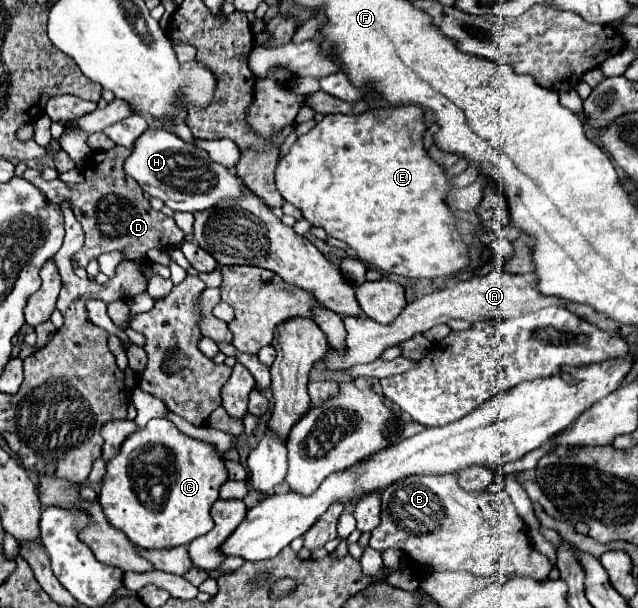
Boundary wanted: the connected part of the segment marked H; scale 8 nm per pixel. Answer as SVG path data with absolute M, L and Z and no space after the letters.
M149 128L135 142L135 148L125 162L125 172L139 180L149 196L157 196L169 208L185 212L211 210L221 200L241 198L245 190L251 192L231 168L213 162L205 150L183 142L177 134L163 128Z

